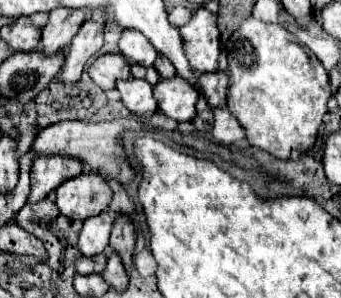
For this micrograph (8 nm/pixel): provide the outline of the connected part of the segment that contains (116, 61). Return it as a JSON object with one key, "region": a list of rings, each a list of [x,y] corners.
{"region":[[[116,53],[116,55],[100,55],[88,69],[92,81],[102,87],[104,91],[114,89],[118,79],[128,79],[130,77],[130,65],[128,61]]]}

